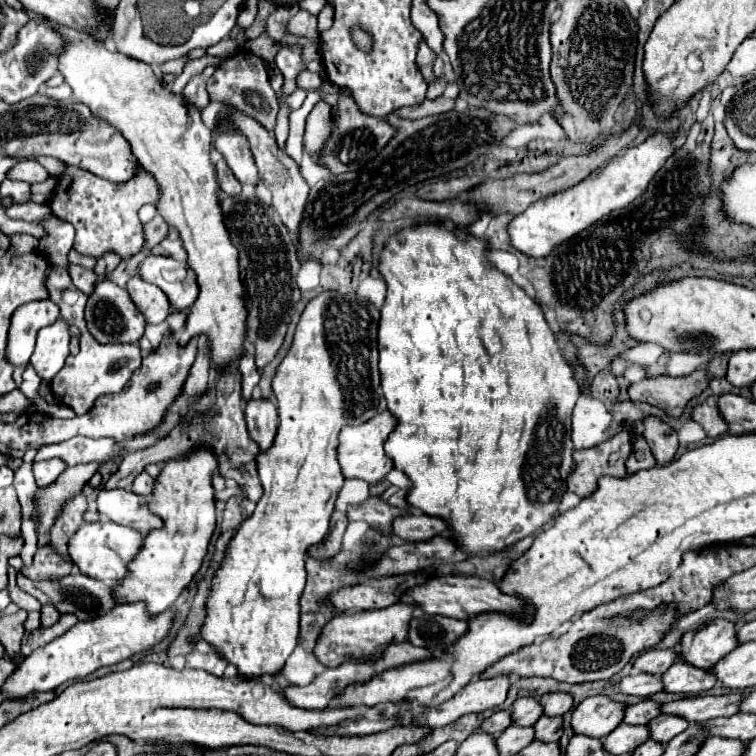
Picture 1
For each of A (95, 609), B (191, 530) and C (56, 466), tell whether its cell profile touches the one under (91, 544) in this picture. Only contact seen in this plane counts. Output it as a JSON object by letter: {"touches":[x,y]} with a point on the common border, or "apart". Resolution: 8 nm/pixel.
{"A":{"touches":[88,575]},"B":{"touches":[133,559]},"C":"apart"}

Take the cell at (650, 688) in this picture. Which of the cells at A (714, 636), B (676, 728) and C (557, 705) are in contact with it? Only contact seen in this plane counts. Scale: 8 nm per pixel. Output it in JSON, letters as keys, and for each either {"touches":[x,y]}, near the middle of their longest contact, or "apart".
{"A":"apart","B":"apart","C":"apart"}

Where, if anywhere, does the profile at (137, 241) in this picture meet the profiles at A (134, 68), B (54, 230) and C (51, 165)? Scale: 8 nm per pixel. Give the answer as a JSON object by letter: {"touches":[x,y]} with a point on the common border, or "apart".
{"A":{"touches":[153,178]},"B":{"touches":[70,223]},"C":{"touches":[61,172]}}

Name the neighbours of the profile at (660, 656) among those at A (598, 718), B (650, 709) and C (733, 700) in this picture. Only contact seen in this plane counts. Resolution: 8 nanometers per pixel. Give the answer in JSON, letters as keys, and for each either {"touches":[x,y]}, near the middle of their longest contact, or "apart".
{"A":"apart","B":"apart","C":"apart"}

